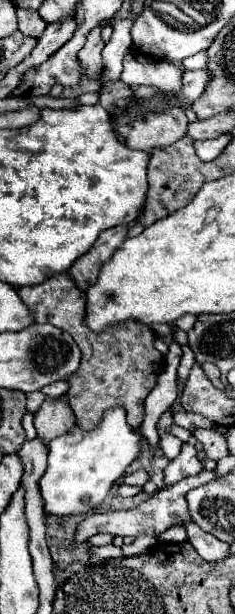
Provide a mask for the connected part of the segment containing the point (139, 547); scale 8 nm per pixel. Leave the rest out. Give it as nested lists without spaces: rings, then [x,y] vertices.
[[[138,535],[138,537],[134,539],[134,543],[132,543],[132,545],[124,545],[124,547],[122,547],[124,557],[146,553],[146,551],[148,551],[148,549],[152,549],[158,541],[160,541],[160,537],[158,537],[158,535]]]

